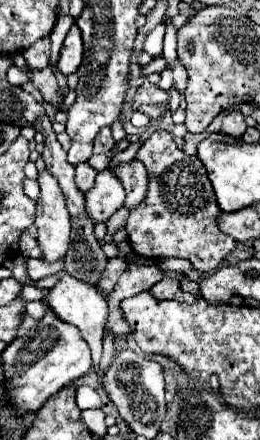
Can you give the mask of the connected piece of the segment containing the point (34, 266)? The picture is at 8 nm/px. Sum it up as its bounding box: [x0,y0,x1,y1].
[27,258,65,281]

